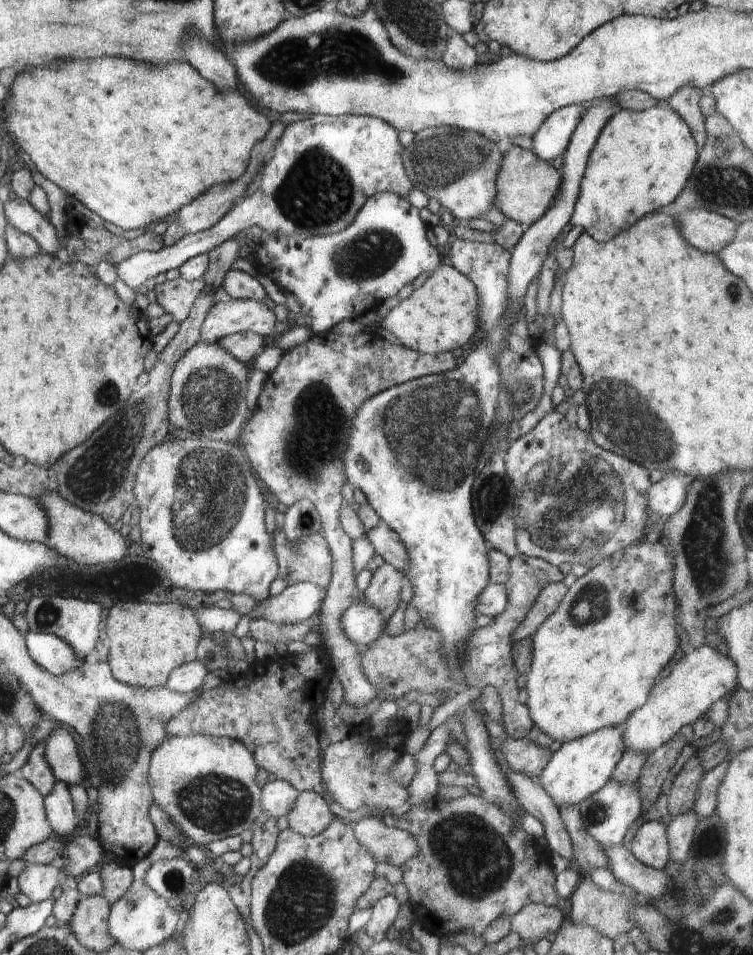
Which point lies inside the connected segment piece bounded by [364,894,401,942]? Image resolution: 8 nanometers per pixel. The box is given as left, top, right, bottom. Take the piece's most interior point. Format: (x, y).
(384, 912)

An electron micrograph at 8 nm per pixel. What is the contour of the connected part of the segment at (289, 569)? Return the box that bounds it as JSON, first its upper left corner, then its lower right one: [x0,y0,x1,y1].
[274,528,332,591]

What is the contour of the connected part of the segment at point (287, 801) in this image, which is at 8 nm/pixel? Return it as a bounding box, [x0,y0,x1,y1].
[260,779,300,819]

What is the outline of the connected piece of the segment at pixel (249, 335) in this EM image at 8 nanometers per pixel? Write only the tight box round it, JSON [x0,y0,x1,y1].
[218,331,267,365]

